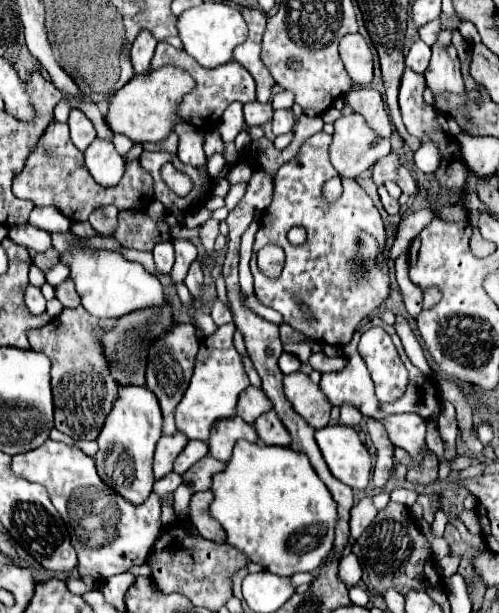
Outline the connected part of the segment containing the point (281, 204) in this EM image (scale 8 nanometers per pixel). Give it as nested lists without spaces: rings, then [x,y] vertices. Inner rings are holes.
[[[324,131],[308,137],[300,151],[278,169],[272,203],[260,217],[250,269],[254,275],[256,297],[266,307],[282,313],[284,323],[302,331],[314,341],[342,347],[350,343],[360,321],[384,303],[390,293],[390,281],[382,253],[386,231],[382,217],[368,193],[354,179],[342,177],[344,191],[340,199],[328,203],[322,197],[324,183],[332,177],[338,177],[338,171],[334,171],[330,165],[330,139],[332,137]],[[292,227],[306,229],[308,241],[304,245],[294,247],[288,243],[286,233]],[[264,245],[278,245],[286,253],[284,271],[276,281],[262,275],[256,265],[256,253]],[[298,301],[310,309],[310,317],[302,313]]]

